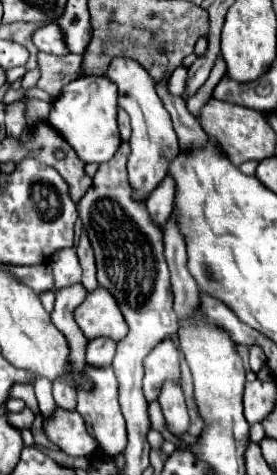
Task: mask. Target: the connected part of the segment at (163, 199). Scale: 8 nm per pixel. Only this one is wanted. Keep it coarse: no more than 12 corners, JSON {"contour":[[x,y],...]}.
{"contour":[[165,177],[147,199],[147,209],[163,229],[173,211],[173,179]]}

